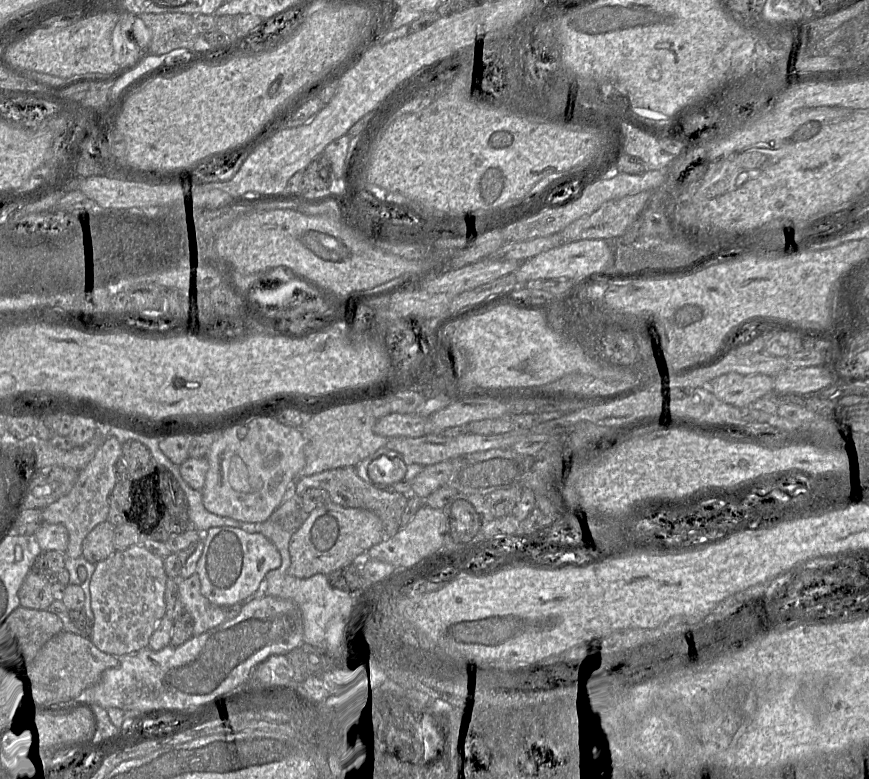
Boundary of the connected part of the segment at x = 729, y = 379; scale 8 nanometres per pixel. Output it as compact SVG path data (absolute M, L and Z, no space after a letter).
M731 372L713 379L707 386L717 399L736 407L744 407L767 394L772 394L774 379L767 375Z

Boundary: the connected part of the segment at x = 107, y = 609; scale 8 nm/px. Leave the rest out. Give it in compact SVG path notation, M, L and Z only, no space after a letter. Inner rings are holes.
M136 545L115 551L97 564L92 564L83 557L66 557L64 568L69 572L69 585L80 586L85 600L90 600L94 618L91 622L83 608L72 611L61 600L54 600L46 611L62 622L63 631L90 639L100 651L116 657L148 647L157 624L166 615L165 593L169 579L162 558L151 554L143 545ZM79 567L85 567L87 571L83 582L78 579Z

